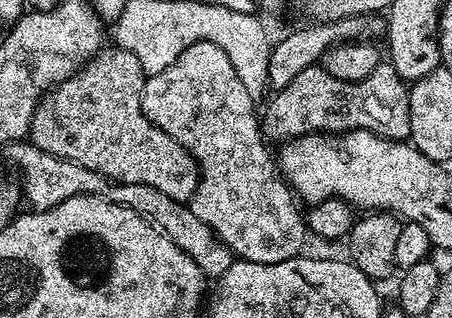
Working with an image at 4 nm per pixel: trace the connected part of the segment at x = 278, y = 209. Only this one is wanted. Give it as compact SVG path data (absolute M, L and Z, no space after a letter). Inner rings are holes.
M204 42L190 45L168 68L157 75L147 76L144 81L144 92L142 93L142 109L146 113L148 120L155 127L162 129L170 137L174 137L179 141L196 159L196 164L200 166L200 184L197 185L196 192L193 193L190 200L194 217L198 217L198 221L210 225L213 235L223 239L231 247L233 256L239 257L243 262L277 263L278 261L295 259L303 252L300 250L304 247L306 219L302 211L296 208L296 203L298 204L297 196L294 194L292 188L288 186L277 160L274 158L274 155L268 152L269 144L262 134L262 123L258 118L258 107L256 111L256 107L252 103L255 103L254 96L248 93L245 86L242 85L242 81L239 80L238 74L235 73L235 69L230 63L230 58L226 57L226 53L218 45Z

